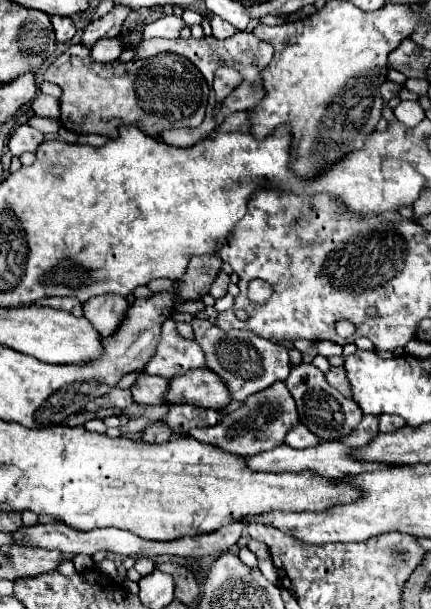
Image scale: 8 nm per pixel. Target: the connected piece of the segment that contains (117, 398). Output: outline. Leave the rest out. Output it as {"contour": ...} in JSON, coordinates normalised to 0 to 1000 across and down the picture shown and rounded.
{"contour":[[[269,634],[255,647],[246,647],[246,650],[237,650],[237,654],[223,654],[223,657],[204,660],[204,663],[195,667],[195,673],[200,673],[200,677],[227,677],[227,673],[241,670],[241,667],[297,670],[302,663],[306,663],[306,647],[302,647],[302,640],[283,640],[283,637]]]}

